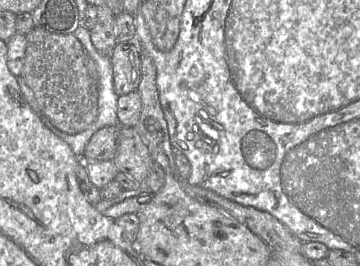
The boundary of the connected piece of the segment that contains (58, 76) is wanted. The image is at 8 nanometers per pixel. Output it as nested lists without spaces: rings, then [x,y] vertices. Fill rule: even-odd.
[[[36,26],[26,35],[26,48],[22,76],[31,88],[40,110],[59,130],[68,134],[77,134],[92,127],[98,114],[98,91],[96,81],[89,75],[85,66],[86,51],[73,34],[56,34]]]

